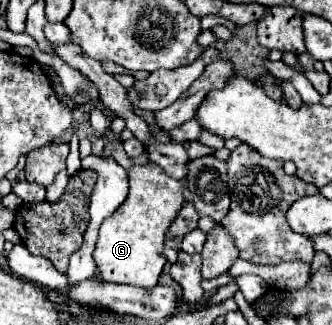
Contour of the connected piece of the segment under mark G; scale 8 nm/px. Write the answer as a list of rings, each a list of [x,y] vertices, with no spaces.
[[[152,162],[134,164],[128,172],[128,180],[128,198],[100,226],[100,238],[94,250],[94,260],[100,278],[106,282],[152,288],[156,286],[158,276],[166,264],[166,256],[162,254],[166,232],[176,220],[186,198],[182,184],[176,178],[170,178],[160,166]]]

